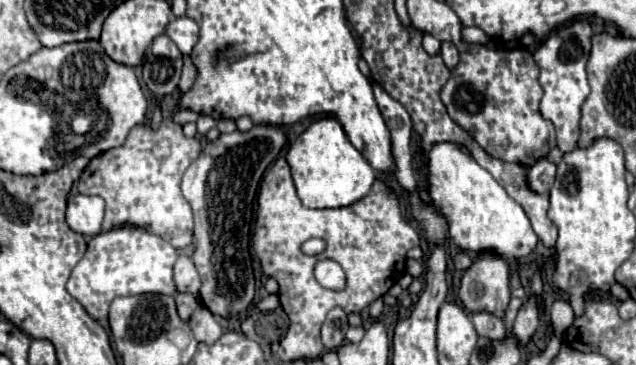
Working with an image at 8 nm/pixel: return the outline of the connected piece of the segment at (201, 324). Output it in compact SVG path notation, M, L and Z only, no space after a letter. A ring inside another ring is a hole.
M200 305L192 317L190 317L190 325L192 325L192 331L194 331L194 337L202 343L216 343L220 337L222 337L222 327L218 325L218 321L214 319L214 315L204 307Z

